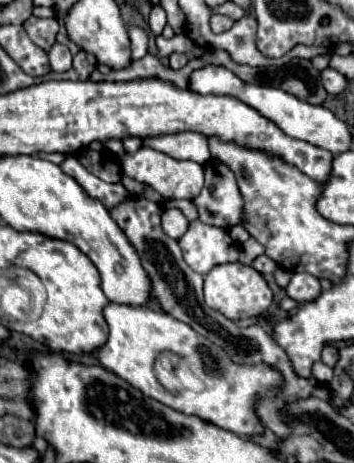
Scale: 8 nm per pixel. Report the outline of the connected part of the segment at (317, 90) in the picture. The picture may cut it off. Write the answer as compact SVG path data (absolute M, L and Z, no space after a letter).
M209 50L209 52L205 52L205 64L221 64L221 66L229 68L231 72L237 72L237 76L241 76L241 80L247 82L247 84L275 86L275 88L281 88L281 90L285 90L285 92L297 96L299 100L309 102L309 104L323 104L325 98L327 98L327 92L325 92L325 88L323 88L323 84L321 84L319 70L315 70L309 60L293 58L289 64L285 64L285 66L281 66L281 68L275 68L275 66L269 66L269 68L251 68L251 66L235 64L225 50Z

